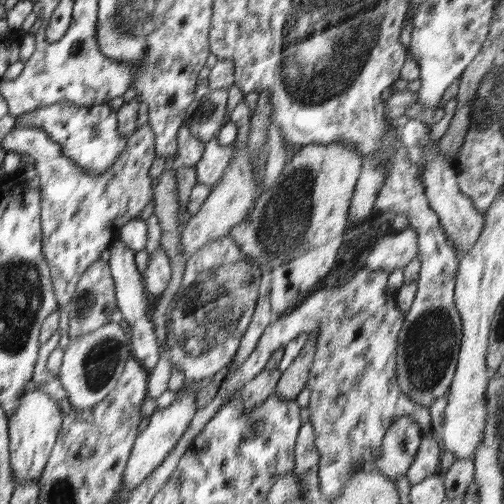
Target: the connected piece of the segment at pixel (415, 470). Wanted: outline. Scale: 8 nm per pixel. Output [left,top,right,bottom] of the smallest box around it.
[407,434,442,485]

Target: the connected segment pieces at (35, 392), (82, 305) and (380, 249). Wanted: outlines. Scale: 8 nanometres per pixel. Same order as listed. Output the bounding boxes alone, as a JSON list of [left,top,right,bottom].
[[8,378,63,483],[67,257,117,339],[364,229,417,273]]

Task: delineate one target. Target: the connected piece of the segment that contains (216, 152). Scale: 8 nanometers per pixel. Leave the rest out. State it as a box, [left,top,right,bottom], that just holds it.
[195,136,234,190]

